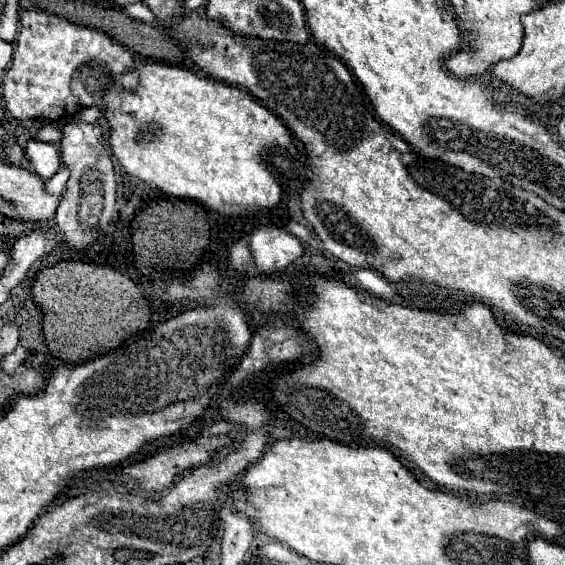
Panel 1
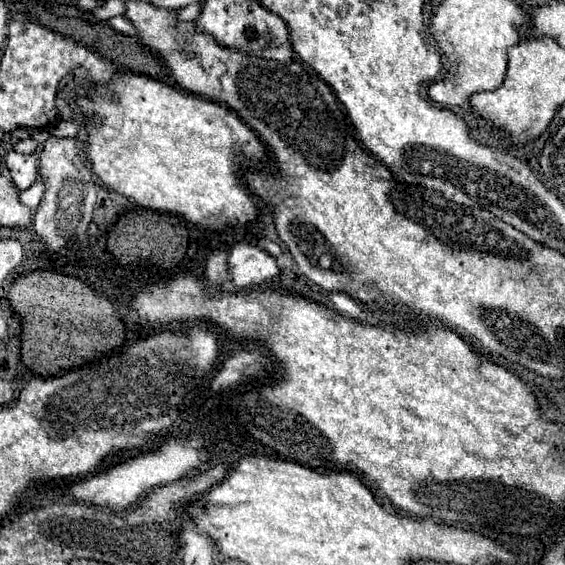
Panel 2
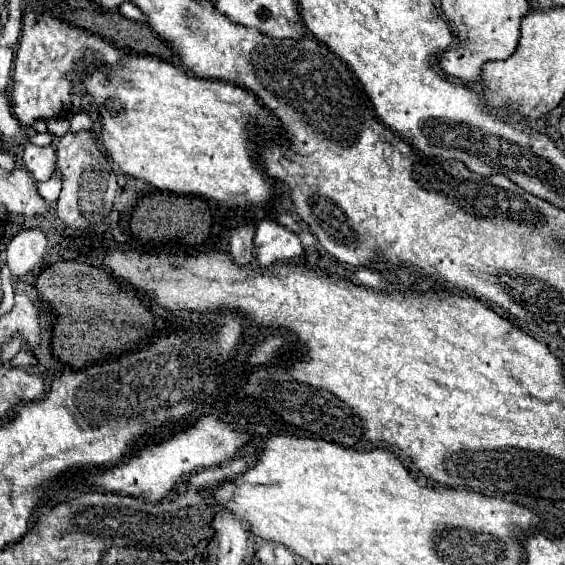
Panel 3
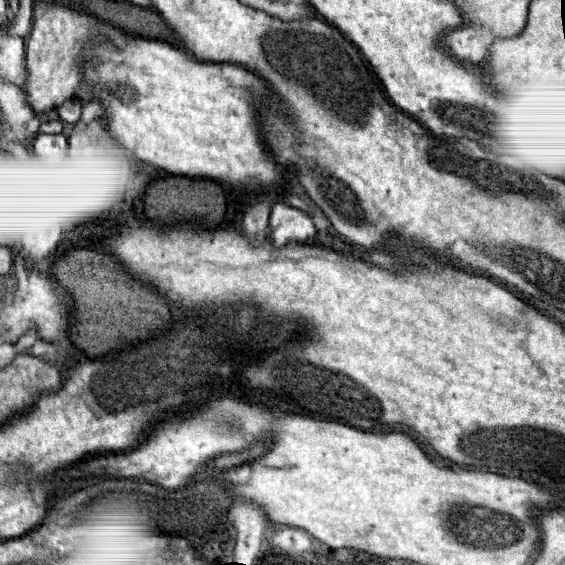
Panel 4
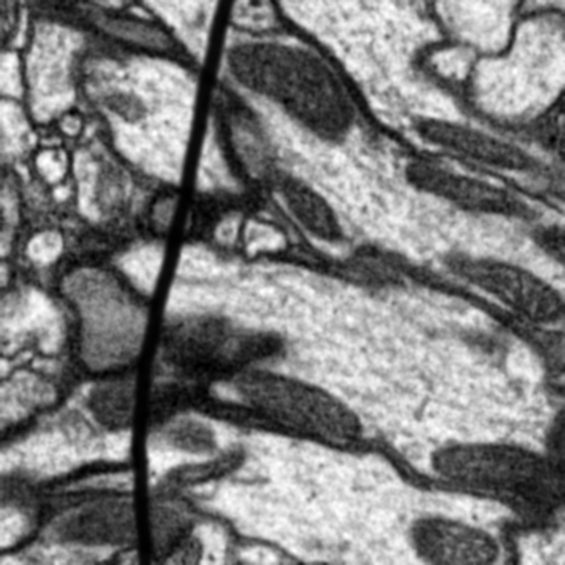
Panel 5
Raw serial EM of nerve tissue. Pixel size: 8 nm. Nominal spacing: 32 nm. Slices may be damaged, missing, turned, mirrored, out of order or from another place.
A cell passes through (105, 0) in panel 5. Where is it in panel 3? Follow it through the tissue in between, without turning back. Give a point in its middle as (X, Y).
(112, 0)

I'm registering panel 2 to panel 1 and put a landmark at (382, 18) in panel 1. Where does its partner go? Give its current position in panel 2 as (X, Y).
(369, 43)

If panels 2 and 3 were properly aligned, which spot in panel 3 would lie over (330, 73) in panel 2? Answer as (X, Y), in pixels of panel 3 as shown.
(345, 50)

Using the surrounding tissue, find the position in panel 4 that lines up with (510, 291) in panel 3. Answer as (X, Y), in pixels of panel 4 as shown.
(524, 271)

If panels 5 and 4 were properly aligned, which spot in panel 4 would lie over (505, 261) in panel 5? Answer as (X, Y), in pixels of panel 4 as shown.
(525, 242)

